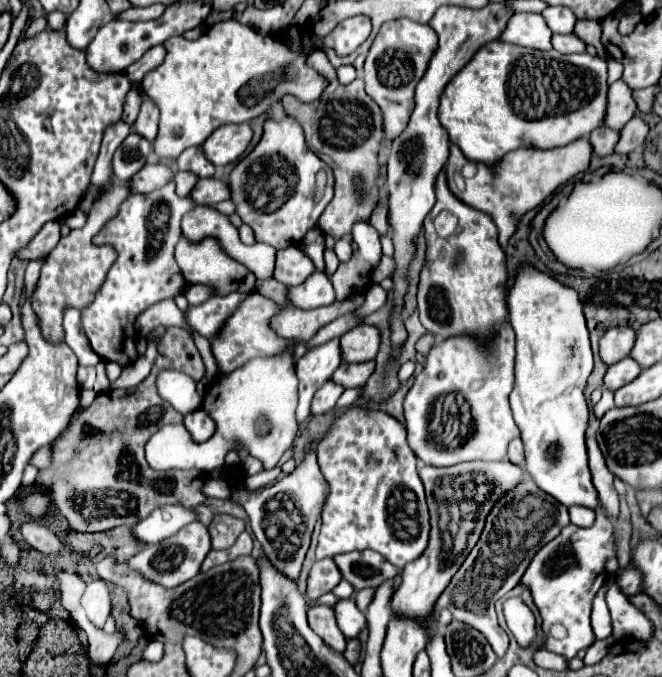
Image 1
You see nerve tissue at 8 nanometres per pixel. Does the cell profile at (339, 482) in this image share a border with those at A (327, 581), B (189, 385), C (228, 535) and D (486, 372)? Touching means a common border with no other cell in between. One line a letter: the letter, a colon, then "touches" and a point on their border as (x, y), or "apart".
A: touches (324, 557)
B: apart
C: apart
D: touches (409, 445)

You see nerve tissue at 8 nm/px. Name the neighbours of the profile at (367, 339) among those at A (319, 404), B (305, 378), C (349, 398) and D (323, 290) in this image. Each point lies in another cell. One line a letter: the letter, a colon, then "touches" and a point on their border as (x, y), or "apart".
A: apart
B: touches (339, 350)
C: apart
D: apart

